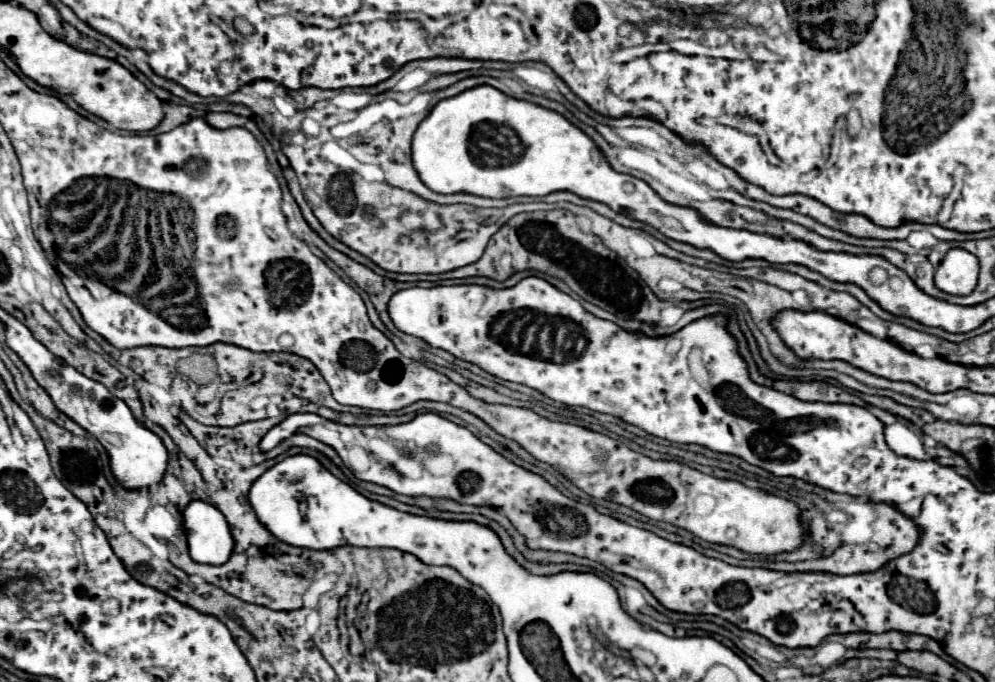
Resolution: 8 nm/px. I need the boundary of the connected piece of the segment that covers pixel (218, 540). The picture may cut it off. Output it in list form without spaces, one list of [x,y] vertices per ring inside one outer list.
[[[193,500],[183,512],[189,554],[201,564],[225,564],[235,540],[225,516],[203,500]]]

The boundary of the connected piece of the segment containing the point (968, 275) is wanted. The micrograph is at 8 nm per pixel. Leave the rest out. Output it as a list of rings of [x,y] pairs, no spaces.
[[[951,248],[935,270],[935,284],[947,294],[965,296],[977,286],[979,260],[961,248]]]

